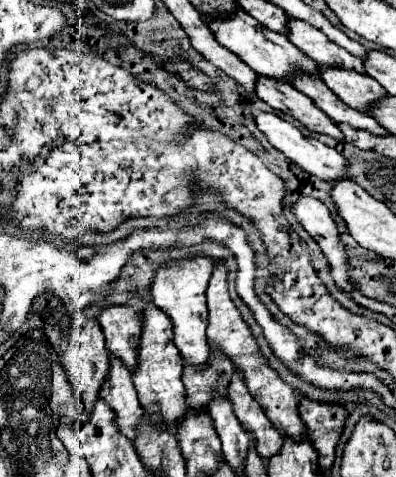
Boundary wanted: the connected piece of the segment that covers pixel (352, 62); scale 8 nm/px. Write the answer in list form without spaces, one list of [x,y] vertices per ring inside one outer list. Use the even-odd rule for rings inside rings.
[[[290,18],[288,26],[290,26],[288,32],[290,42],[300,50],[304,50],[304,54],[314,58],[318,66],[336,66],[364,74],[364,60],[330,42],[318,28],[294,18]]]

